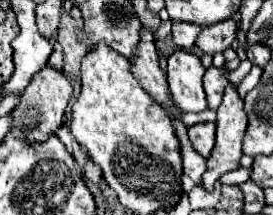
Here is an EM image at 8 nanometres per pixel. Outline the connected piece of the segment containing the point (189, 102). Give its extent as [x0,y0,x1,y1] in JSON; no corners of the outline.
[168,50,208,112]

